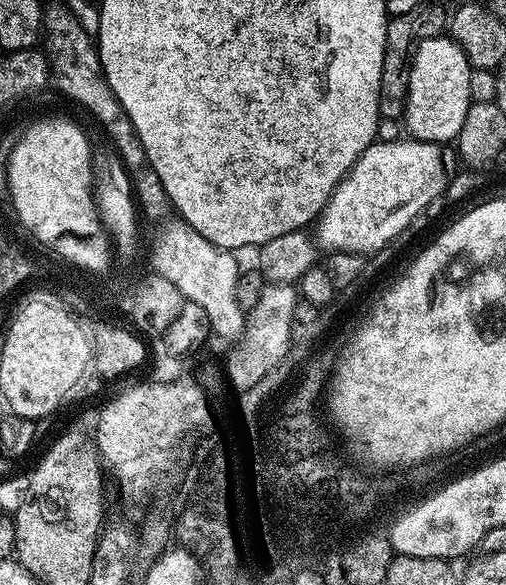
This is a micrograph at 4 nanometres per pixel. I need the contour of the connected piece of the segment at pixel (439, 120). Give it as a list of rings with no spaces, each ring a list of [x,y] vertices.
[[[449,37],[425,39],[418,45],[414,58],[410,65],[410,88],[406,94],[406,114],[404,124],[411,136],[421,139],[424,143],[436,143],[446,145],[446,142],[457,140],[460,133],[460,125],[464,125],[464,117],[468,117],[470,108],[470,94],[468,93],[468,77],[471,73],[471,65],[464,57],[460,45],[456,45]]]

